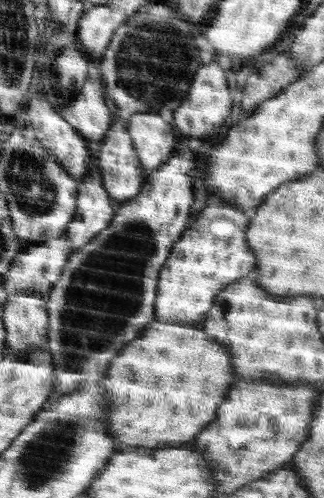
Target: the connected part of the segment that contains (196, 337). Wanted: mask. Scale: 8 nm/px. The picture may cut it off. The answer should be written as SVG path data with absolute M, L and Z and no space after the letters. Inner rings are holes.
M153 321L143 334L139 336L134 342L131 342L130 345L112 362L110 363L109 369L106 371L105 377L99 379L98 382L104 384L104 388L108 388L108 399L111 399L111 402L108 402L107 413L108 418L108 427L111 430L111 437L115 439L115 443L118 443L120 452L127 452L138 447L146 448L162 448L170 445L182 445L186 442L190 442L195 438L196 434L199 434L200 431L206 429L212 421L218 417L218 407L224 403L227 399L228 393L233 389L235 379L234 372L234 358L233 353L228 345L225 345L222 341L208 336L208 333L205 333L205 329L198 329L198 327L190 327L190 325L184 324L170 324Z

